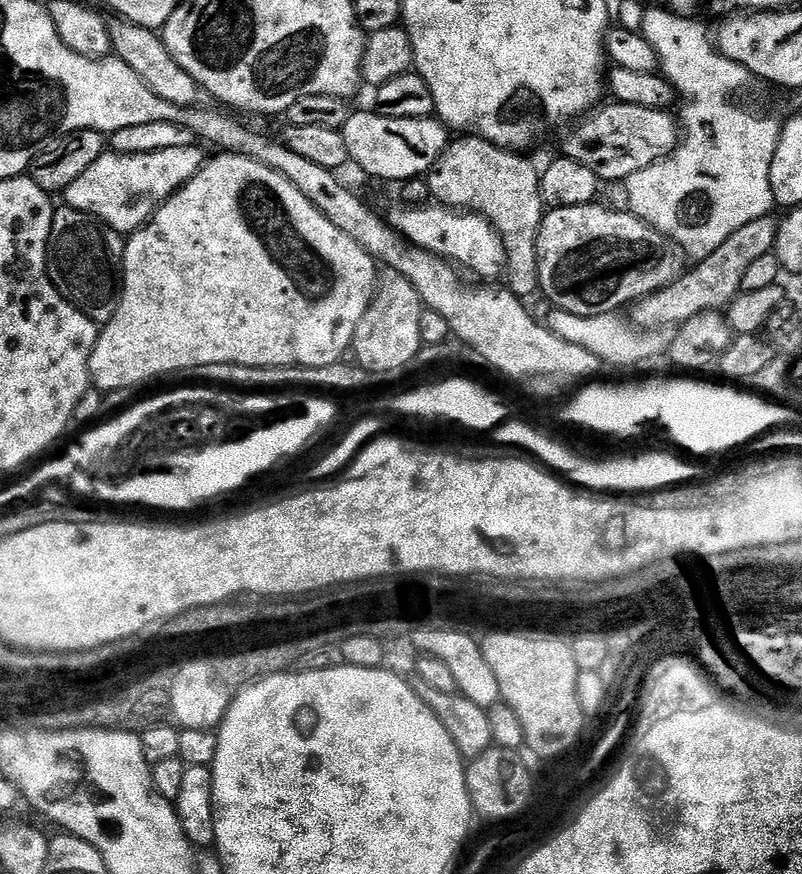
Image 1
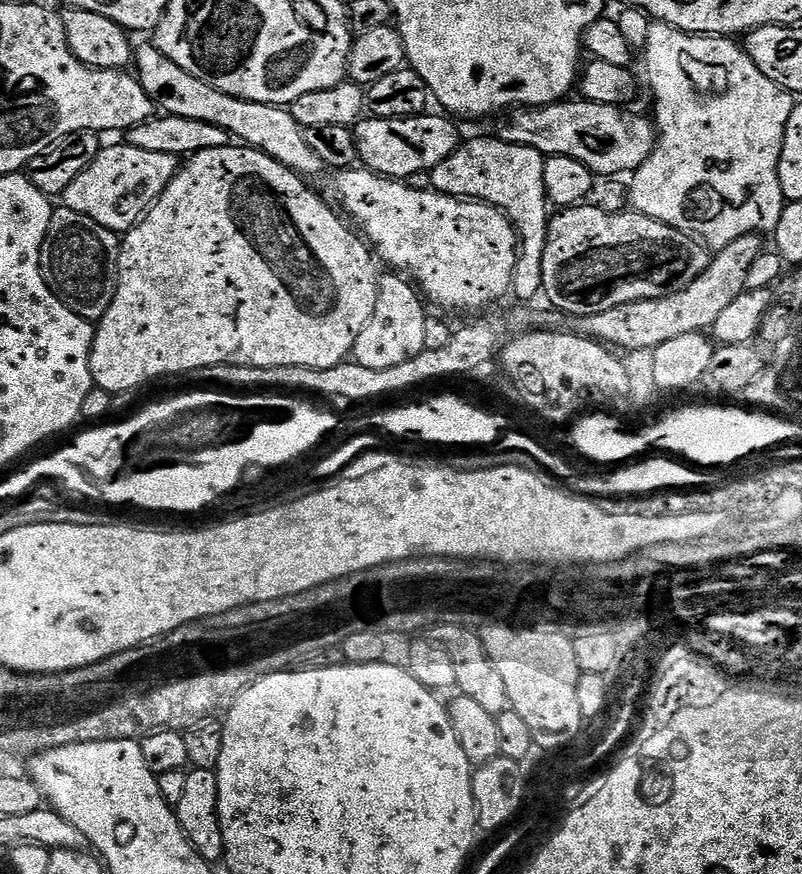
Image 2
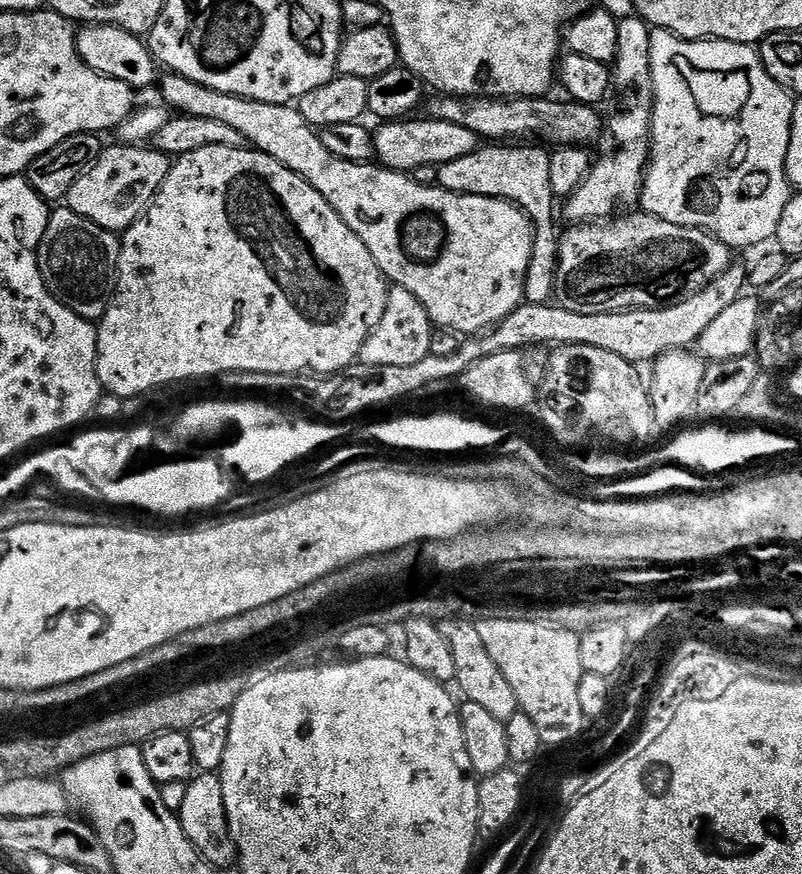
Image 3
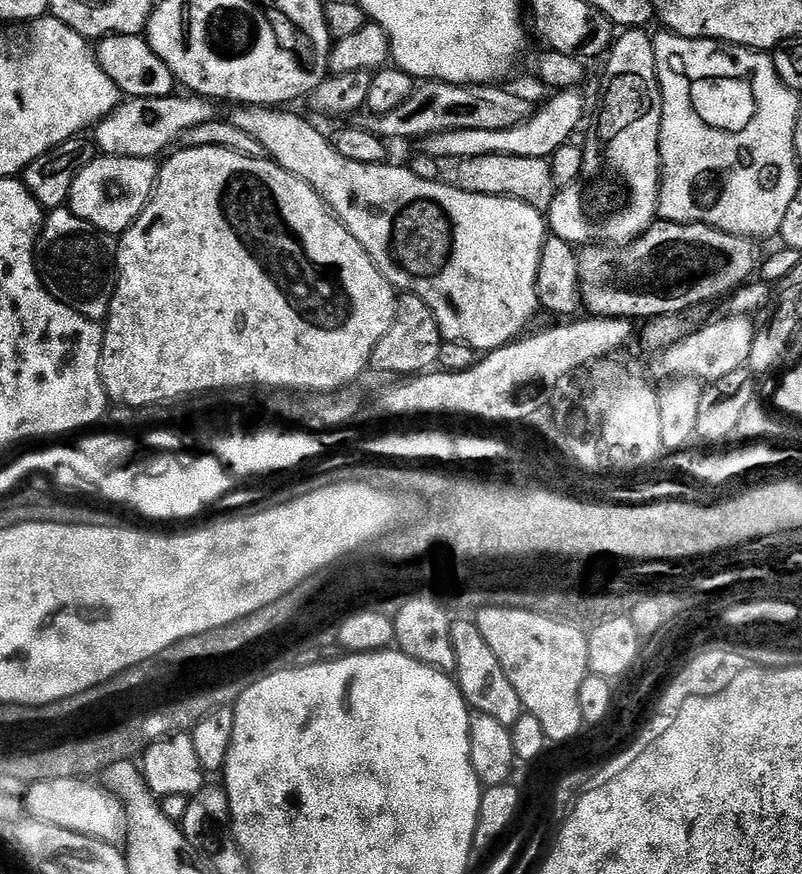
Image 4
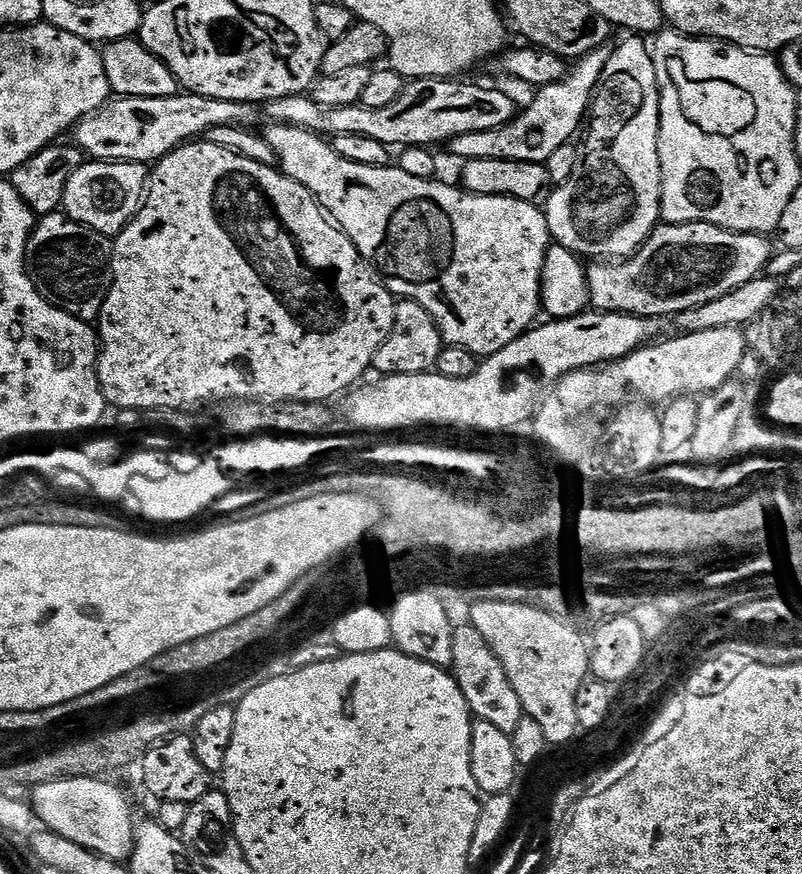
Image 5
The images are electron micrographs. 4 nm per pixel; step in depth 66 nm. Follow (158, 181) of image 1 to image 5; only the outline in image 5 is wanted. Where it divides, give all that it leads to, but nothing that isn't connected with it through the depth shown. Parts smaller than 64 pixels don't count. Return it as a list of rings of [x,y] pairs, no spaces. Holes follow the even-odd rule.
[[[119,160],[85,162],[78,170],[74,170],[74,178],[70,178],[70,182],[66,184],[62,211],[74,222],[78,222],[82,226],[90,226],[101,232],[103,236],[112,238],[121,232],[126,225],[132,223],[136,213],[140,210],[140,205],[144,203],[149,183],[149,169],[142,164],[121,164]]]

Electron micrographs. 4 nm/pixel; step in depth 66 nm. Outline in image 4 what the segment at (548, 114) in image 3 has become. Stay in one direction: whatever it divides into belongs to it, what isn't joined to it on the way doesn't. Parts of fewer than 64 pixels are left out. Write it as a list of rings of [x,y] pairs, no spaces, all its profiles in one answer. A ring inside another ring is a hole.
[[[424,82],[390,114],[379,117],[381,137],[413,140],[450,130],[510,130],[532,117],[534,104],[516,92],[507,92],[504,86],[492,84],[441,84]]]

